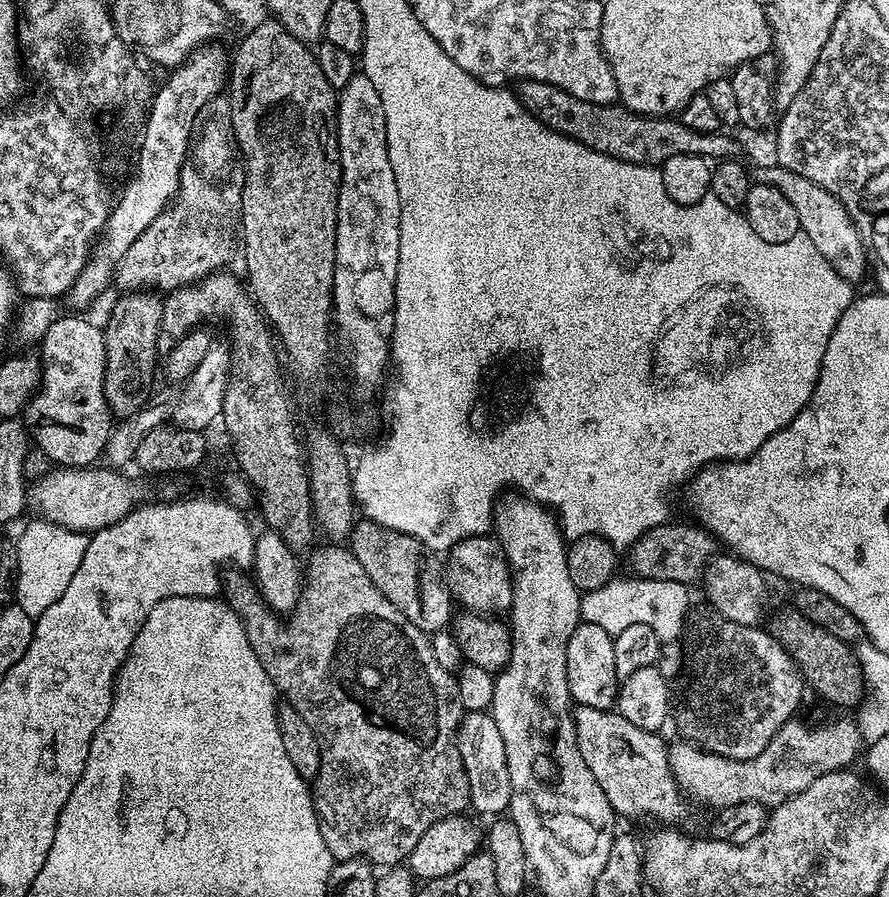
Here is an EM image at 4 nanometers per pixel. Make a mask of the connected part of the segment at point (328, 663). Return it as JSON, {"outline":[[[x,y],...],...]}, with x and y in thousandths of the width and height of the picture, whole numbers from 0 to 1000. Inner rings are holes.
{"outline":[[[378,604],[364,605],[369,606],[361,611],[352,610],[345,616],[346,634],[343,632],[340,638],[337,666],[333,677],[321,690],[325,690],[321,696],[297,672],[282,641],[269,642],[265,639],[269,637],[253,637],[250,642],[250,664],[274,696],[277,711],[281,711],[281,720],[290,738],[295,738],[295,747],[299,747],[306,757],[312,773],[328,785],[357,821],[360,857],[349,882],[355,897],[355,910],[360,913],[362,934],[367,934],[367,943],[375,960],[408,957],[423,965],[450,965],[460,958],[470,940],[470,931],[466,930],[469,924],[477,928],[495,913],[528,904],[531,894],[529,872],[524,867],[517,833],[513,829],[513,817],[517,815],[517,804],[524,793],[516,778],[514,755],[493,742],[485,712],[475,702],[470,702],[470,698],[466,698],[466,693],[461,693],[461,689],[457,689],[448,676],[439,672],[430,658],[421,653],[421,649],[416,649],[412,635],[407,635],[403,622],[398,622],[390,610]],[[407,780],[418,787],[427,787],[434,796],[445,800],[454,800],[459,794],[475,792],[470,787],[495,787],[490,823],[488,829],[479,834],[479,841],[484,843],[472,843],[463,852],[448,849],[448,843],[436,843],[436,849],[423,849],[423,812],[421,816],[414,814],[414,796],[407,796]],[[475,858],[479,867],[477,874],[468,870]]]}

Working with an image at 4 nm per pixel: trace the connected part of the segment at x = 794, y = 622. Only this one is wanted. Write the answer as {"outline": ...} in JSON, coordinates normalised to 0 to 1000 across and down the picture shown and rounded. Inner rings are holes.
{"outline":[[[888,680],[879,687],[865,686],[862,691],[862,703],[889,729],[889,734],[900,744],[906,764],[913,767],[920,775],[933,780],[936,785],[946,785],[949,789],[962,792],[969,780],[973,779],[972,753],[970,742],[963,732],[963,724],[957,718],[947,716],[947,711],[938,711],[925,698],[916,698],[911,689],[898,681]]]}

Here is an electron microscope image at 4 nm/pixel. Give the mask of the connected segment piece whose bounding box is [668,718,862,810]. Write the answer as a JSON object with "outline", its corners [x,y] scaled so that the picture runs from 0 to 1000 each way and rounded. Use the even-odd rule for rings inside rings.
{"outline":[[[901,800],[885,803],[866,823],[866,832],[848,845],[827,847],[809,843],[777,827],[756,829],[751,835],[754,858],[771,889],[793,892],[801,903],[826,899],[830,894],[853,894],[872,899],[902,885],[911,872],[935,861],[944,861],[958,854],[970,838],[967,812],[962,802],[940,803],[937,807],[908,807]]]}

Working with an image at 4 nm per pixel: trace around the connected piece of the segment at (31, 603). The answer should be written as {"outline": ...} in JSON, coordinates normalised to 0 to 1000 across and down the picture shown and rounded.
{"outline":[[[40,577],[37,584],[27,589],[22,603],[17,603],[18,618],[18,659],[17,672],[30,687],[46,687],[65,667],[70,667],[74,653],[79,653],[79,644],[83,644],[88,630],[92,627],[92,618],[97,618],[100,594],[84,593],[71,589],[69,584],[58,584],[55,580]]]}

